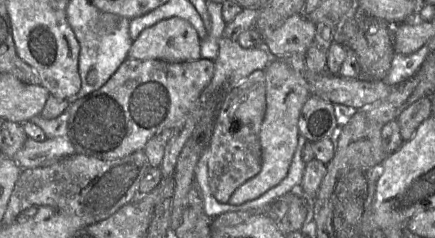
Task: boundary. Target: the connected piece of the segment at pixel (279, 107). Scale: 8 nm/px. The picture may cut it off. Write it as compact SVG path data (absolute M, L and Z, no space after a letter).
M272 59L265 68L266 113L260 128L262 166L260 172L238 187L228 203L240 205L254 200L269 189L278 185L287 175L295 149L297 147L299 128L298 120L301 109L311 95L306 79L293 70L285 61Z

